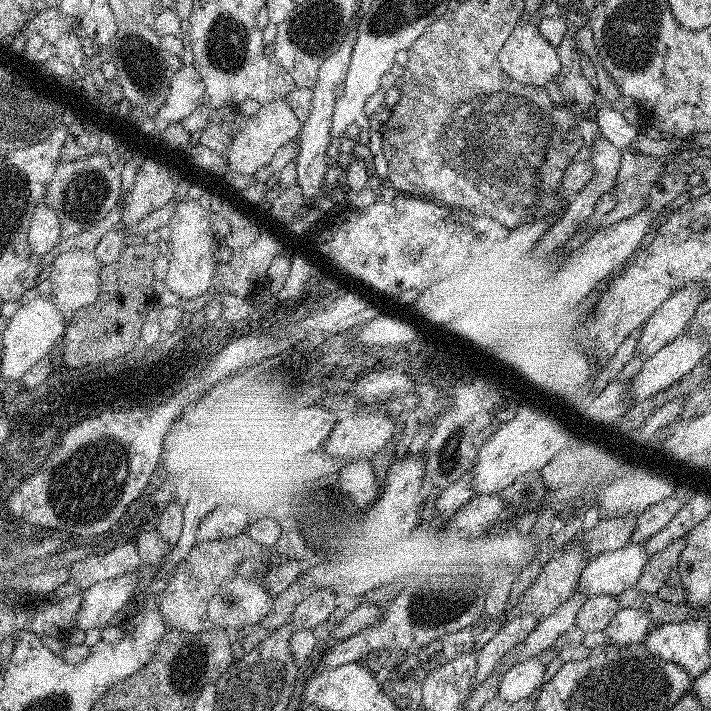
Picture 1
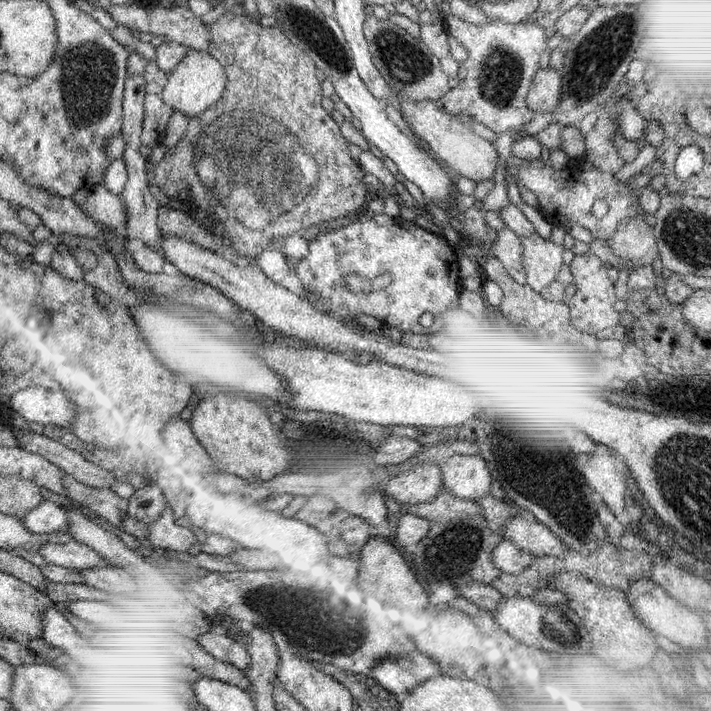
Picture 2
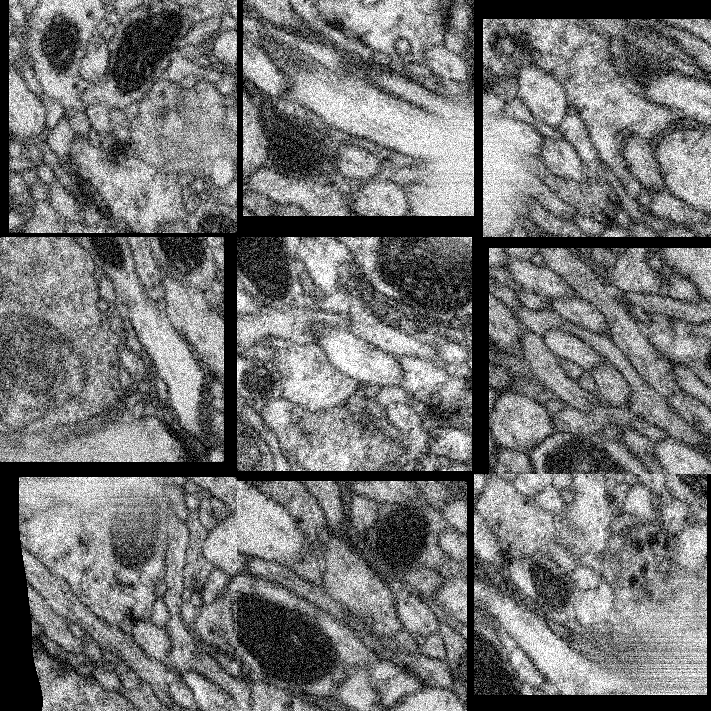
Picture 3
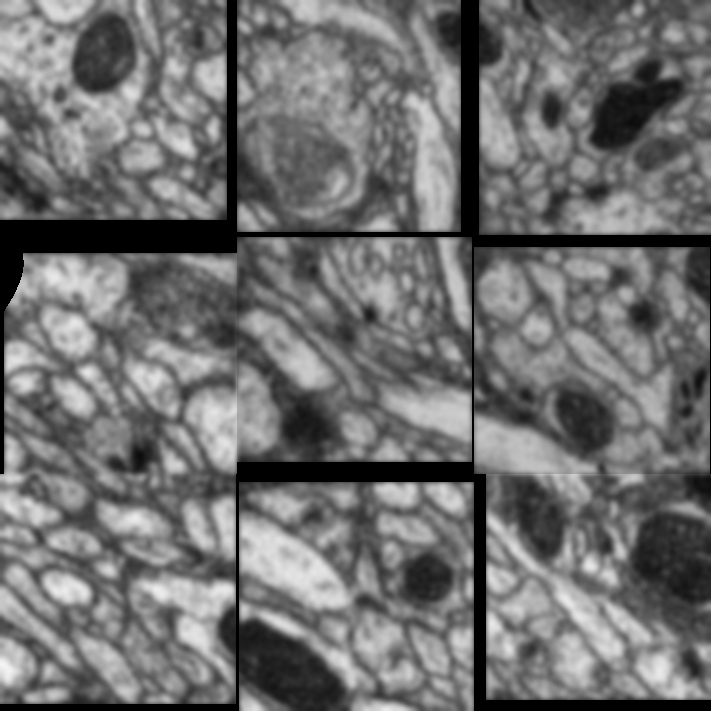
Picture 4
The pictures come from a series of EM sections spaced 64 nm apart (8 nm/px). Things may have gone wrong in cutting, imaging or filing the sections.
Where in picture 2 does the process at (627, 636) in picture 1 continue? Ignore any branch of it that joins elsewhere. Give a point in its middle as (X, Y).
(56, 631)

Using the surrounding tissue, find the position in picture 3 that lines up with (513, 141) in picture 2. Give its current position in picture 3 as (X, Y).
(63, 107)

